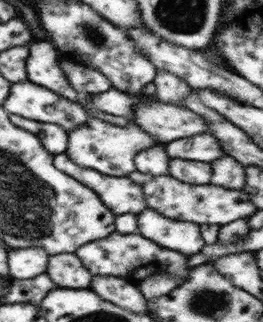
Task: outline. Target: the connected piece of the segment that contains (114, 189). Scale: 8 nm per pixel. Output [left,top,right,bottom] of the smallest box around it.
[54,154,146,216]

